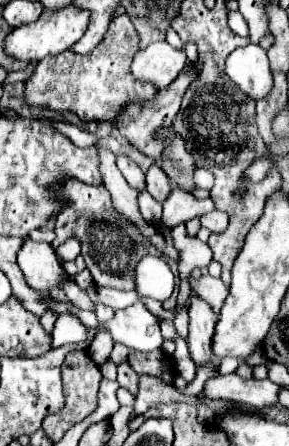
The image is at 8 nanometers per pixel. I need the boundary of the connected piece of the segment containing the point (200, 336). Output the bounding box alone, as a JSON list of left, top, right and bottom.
[188,296,218,364]

